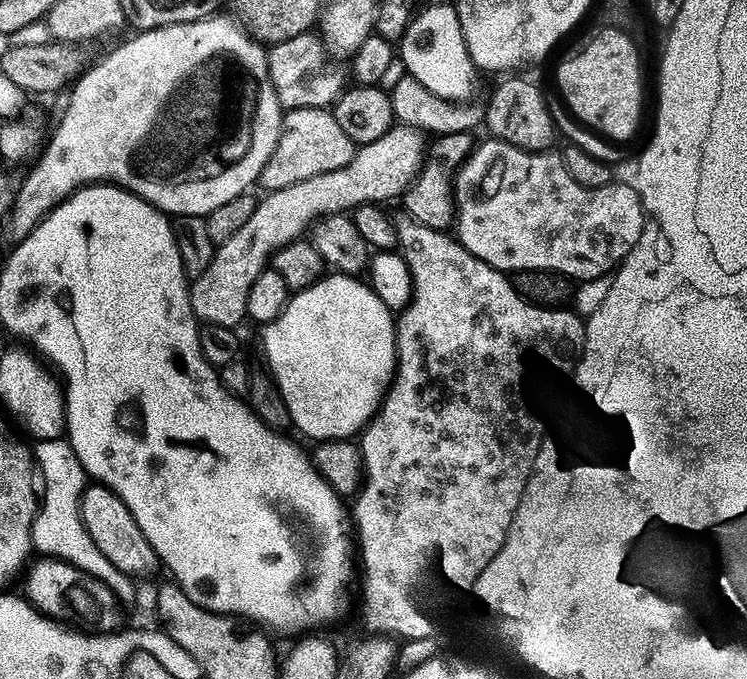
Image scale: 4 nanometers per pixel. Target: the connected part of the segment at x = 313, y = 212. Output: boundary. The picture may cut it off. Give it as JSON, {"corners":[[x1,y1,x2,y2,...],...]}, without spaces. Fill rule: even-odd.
{"corners":[[399,122,393,123,388,132,374,138,374,142,359,145,350,162,346,162,346,166,338,170,330,170,330,174,318,174,314,178,294,182,294,186,273,188,264,194,268,196,261,195,256,201,256,208,250,214,250,218,246,218,246,222,238,226,238,231,217,247,210,266,206,266,206,270,202,270,202,274,191,281,192,315,204,324,217,324,235,329,236,323,240,319,244,320,248,315,247,295,250,294,250,286,254,286,254,282,262,274,277,249,301,239,309,231,313,221,325,214,344,214,359,208,362,204,385,202,384,200,392,200,395,196,396,199,403,197,404,191,410,187,424,166,426,155,424,139,426,139,425,133,419,128,411,128,409,124]]}

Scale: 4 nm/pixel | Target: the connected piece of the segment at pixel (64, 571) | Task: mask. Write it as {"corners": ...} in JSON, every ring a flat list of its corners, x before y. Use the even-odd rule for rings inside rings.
{"corners":[[51,558,33,559,23,576,23,595,49,620,59,620,86,632,115,632,121,627,122,605,107,585,98,582,98,578]]}

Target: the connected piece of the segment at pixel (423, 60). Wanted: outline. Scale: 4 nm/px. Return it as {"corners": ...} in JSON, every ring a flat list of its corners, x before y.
{"corners":[[455,3,428,4,421,12,417,11,404,28,404,34,398,41,398,60,404,63,403,71,413,76,422,86,426,86,432,94,438,94,440,98,464,102,476,88,476,75,478,69,476,63,470,58,468,47,462,34,460,19,456,13]]}

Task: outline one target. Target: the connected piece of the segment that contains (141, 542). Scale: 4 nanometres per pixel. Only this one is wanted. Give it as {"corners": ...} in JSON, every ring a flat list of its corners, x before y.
{"corners":[[92,482,85,487,80,499,80,517,86,526,86,534,94,538,94,546,98,546,102,555,111,564,118,566,123,575,131,578,152,576,156,568,161,567,160,559,157,558,150,542,146,542,146,534,138,530,138,522,134,522,134,514,130,514,126,502,122,502,122,498,105,484]]}

